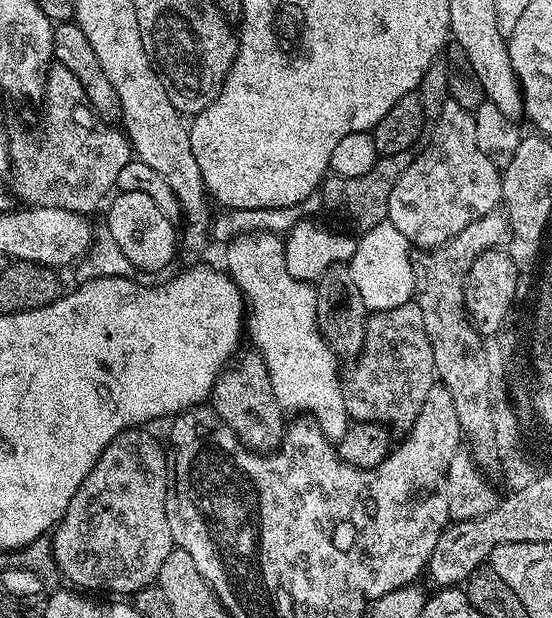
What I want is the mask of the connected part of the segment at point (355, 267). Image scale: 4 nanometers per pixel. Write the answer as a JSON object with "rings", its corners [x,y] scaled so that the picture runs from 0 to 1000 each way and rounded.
{"rings":[[[703,358],[674,367],[647,387],[643,408],[630,422],[630,435],[665,503],[712,500],[714,495],[732,494],[748,484],[754,458],[745,416],[746,401],[737,385]]]}

